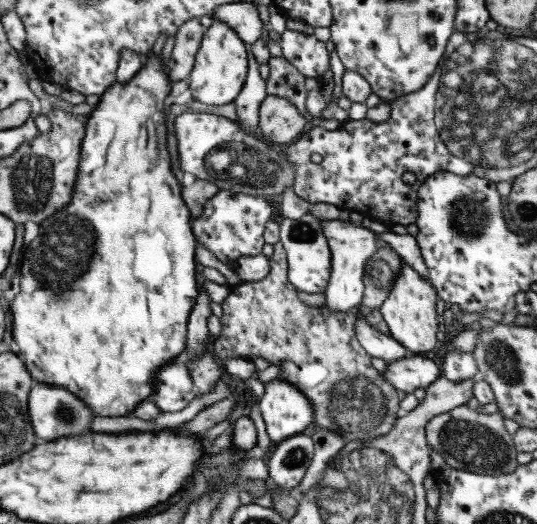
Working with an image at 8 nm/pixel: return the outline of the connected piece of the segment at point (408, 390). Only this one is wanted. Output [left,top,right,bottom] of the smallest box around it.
[380,355,442,395]

